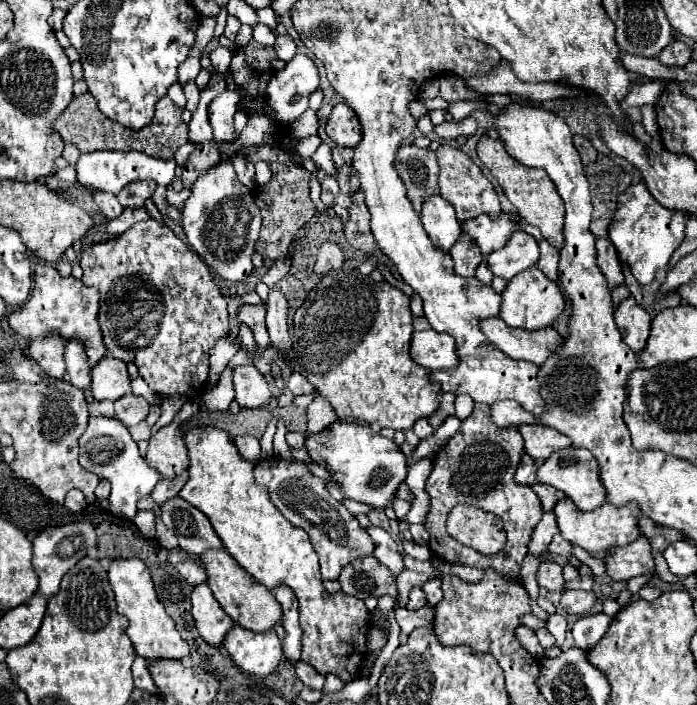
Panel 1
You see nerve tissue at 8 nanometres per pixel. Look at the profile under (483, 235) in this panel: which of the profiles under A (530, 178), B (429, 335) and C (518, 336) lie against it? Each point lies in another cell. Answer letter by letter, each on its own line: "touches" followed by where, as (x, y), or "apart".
A: touches (521, 218)
B: apart
C: apart

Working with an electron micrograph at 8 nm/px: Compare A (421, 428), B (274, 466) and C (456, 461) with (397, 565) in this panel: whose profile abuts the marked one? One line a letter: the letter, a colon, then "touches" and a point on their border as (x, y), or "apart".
A: apart
B: touches (371, 541)
C: apart

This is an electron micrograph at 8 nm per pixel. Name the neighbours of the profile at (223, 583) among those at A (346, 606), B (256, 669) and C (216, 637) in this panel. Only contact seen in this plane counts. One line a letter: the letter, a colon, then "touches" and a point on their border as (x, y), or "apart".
A: touches (245, 570)
B: touches (252, 629)
C: touches (219, 603)

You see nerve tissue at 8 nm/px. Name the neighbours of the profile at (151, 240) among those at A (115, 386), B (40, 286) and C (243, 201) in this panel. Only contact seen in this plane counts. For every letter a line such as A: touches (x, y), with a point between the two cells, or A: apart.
A: touches (116, 358)
B: touches (97, 313)
C: touches (202, 260)

